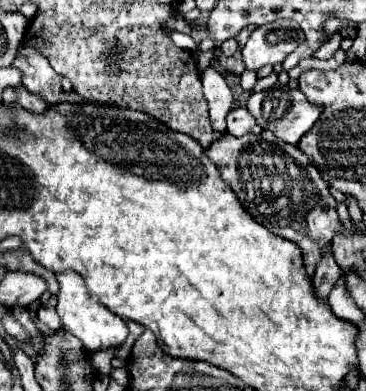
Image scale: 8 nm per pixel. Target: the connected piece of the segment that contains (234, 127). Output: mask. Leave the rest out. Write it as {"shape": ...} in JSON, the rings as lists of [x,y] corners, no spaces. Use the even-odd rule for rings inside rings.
{"shape":[[[245,107],[229,111],[229,115],[227,115],[227,133],[235,135],[235,137],[241,137],[241,135],[247,135],[247,133],[259,135],[261,131],[263,129],[257,125],[255,117]]]}

